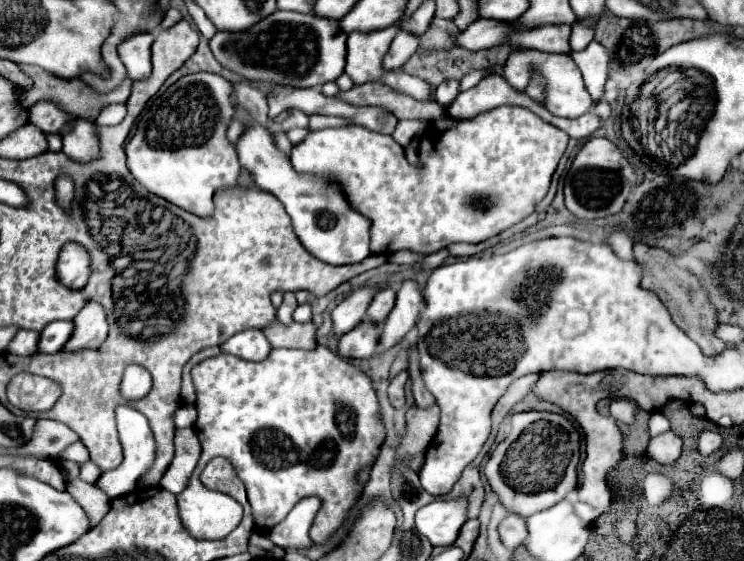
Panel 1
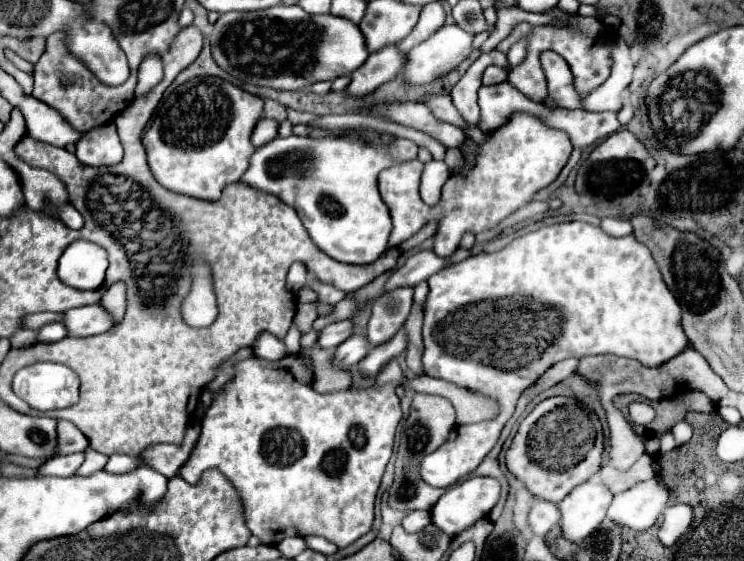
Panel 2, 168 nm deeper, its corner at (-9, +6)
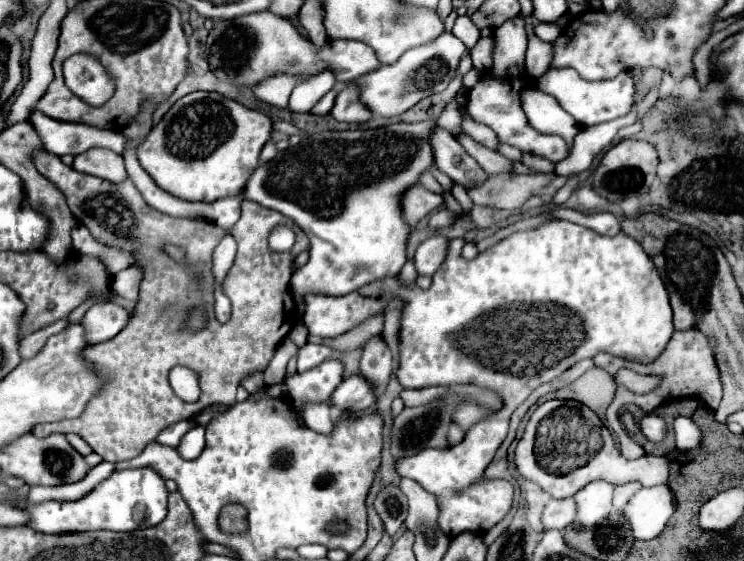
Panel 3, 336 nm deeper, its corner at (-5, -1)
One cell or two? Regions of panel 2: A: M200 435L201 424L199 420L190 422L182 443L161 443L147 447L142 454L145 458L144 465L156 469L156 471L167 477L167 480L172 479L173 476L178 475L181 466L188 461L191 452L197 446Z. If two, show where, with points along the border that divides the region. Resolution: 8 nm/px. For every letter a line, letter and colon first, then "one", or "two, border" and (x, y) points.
A: one

